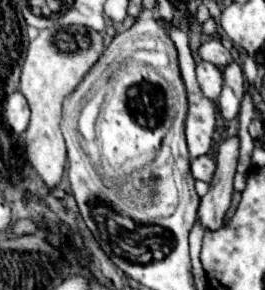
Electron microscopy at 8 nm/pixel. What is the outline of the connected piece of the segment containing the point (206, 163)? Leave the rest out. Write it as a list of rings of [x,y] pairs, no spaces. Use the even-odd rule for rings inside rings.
[[[199,156],[191,160],[191,174],[195,180],[203,180],[203,182],[211,182],[213,174],[215,174],[215,160],[209,156]]]

